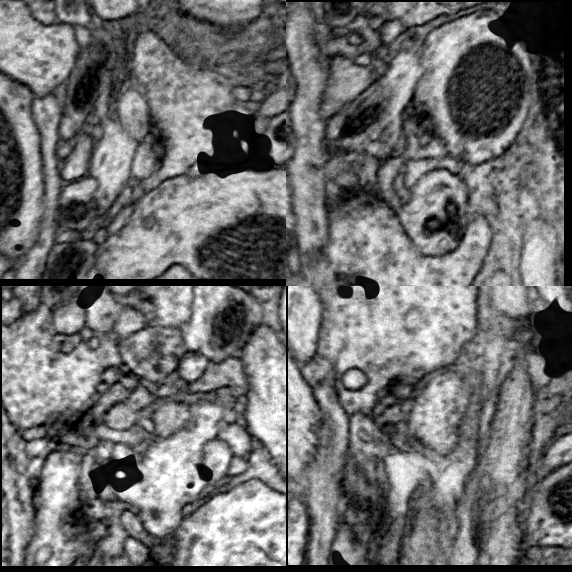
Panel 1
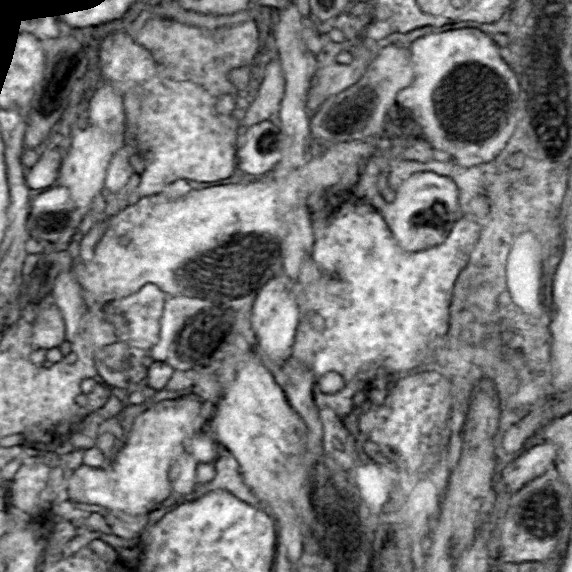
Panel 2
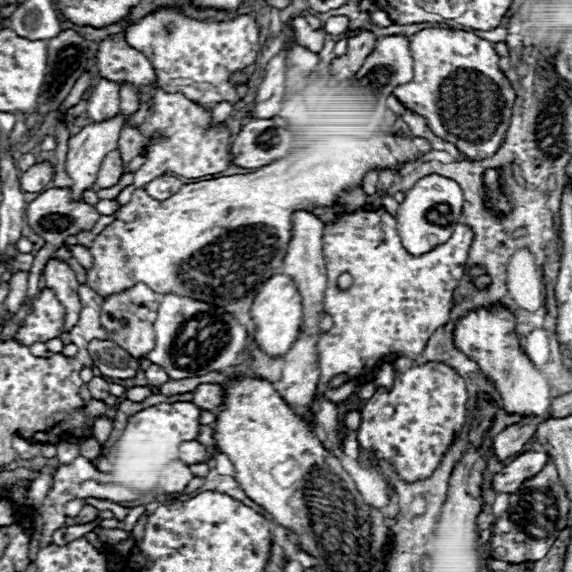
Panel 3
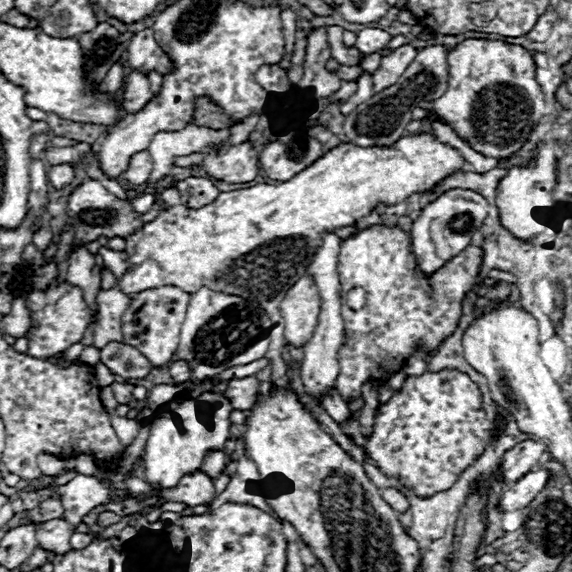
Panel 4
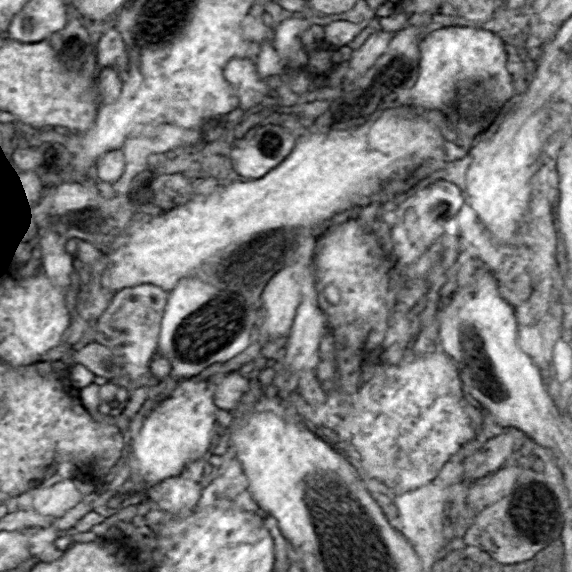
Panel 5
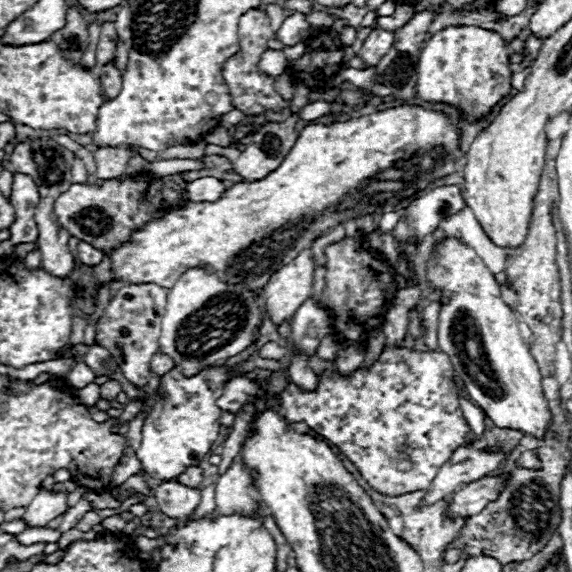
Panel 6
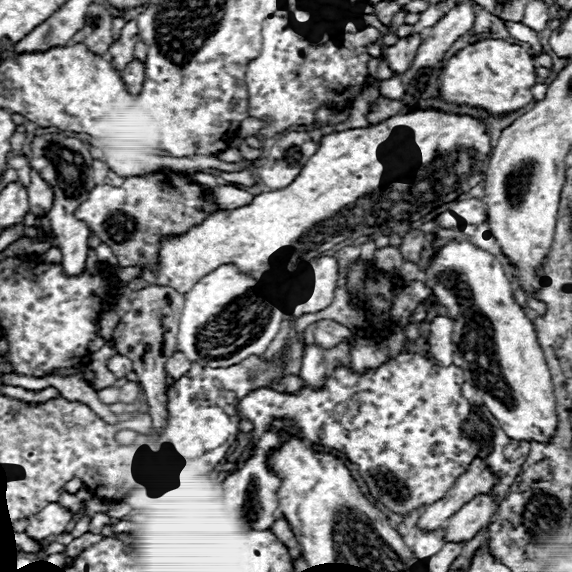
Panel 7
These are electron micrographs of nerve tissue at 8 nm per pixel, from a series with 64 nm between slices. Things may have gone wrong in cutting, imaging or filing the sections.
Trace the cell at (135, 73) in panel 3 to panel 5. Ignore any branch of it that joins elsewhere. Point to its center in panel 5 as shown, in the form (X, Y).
(111, 51)

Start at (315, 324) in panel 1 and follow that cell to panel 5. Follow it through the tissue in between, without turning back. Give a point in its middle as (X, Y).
(282, 296)

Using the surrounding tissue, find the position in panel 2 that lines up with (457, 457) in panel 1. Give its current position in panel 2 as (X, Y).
(429, 469)

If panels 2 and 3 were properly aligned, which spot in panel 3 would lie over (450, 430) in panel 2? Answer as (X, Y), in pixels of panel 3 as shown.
(452, 429)

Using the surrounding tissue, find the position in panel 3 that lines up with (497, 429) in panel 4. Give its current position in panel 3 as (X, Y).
(481, 417)

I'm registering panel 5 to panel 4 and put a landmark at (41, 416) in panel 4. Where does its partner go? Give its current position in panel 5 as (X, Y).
(23, 419)

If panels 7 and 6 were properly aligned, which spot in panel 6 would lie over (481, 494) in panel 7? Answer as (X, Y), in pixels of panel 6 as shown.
(467, 482)

